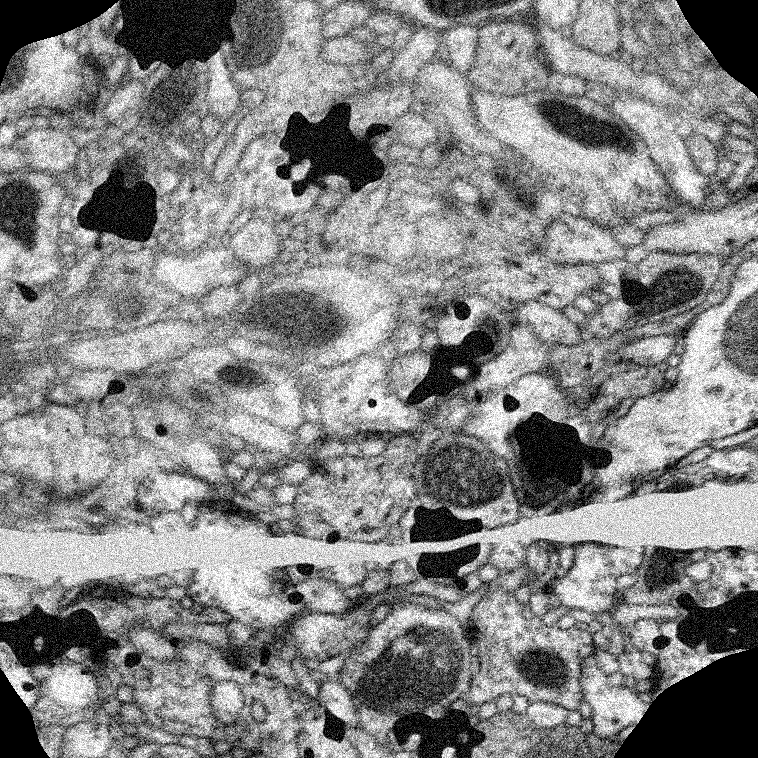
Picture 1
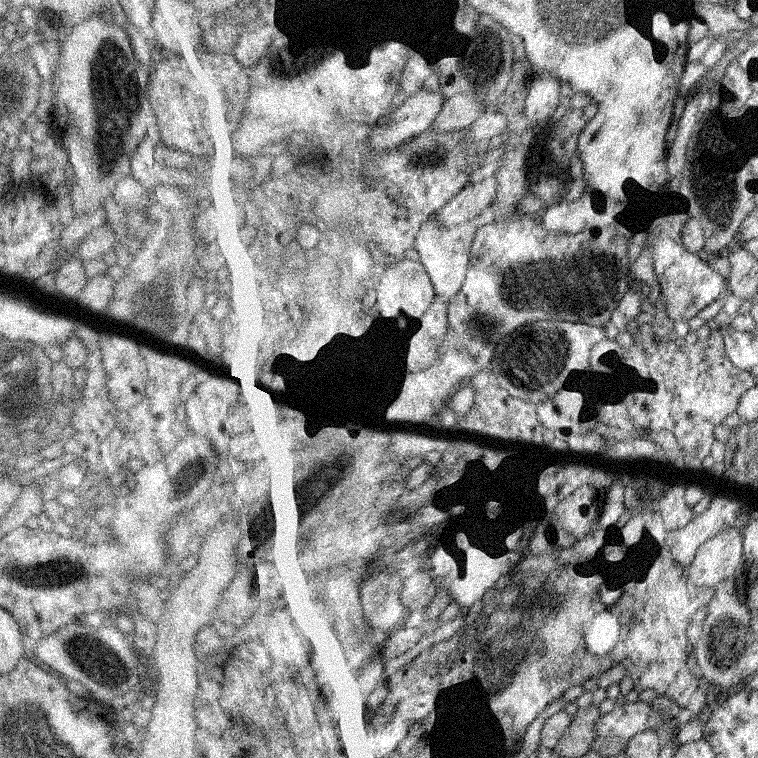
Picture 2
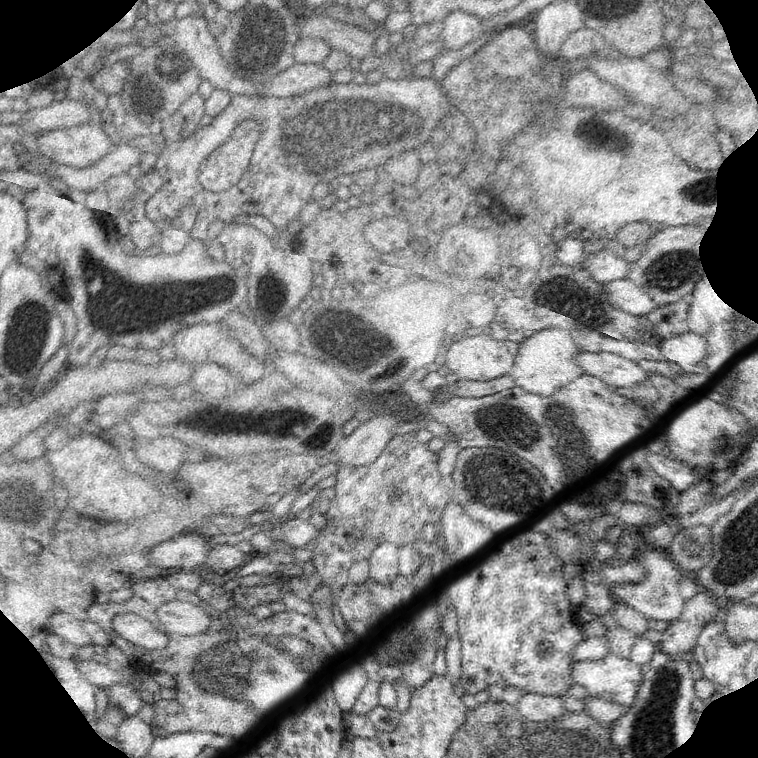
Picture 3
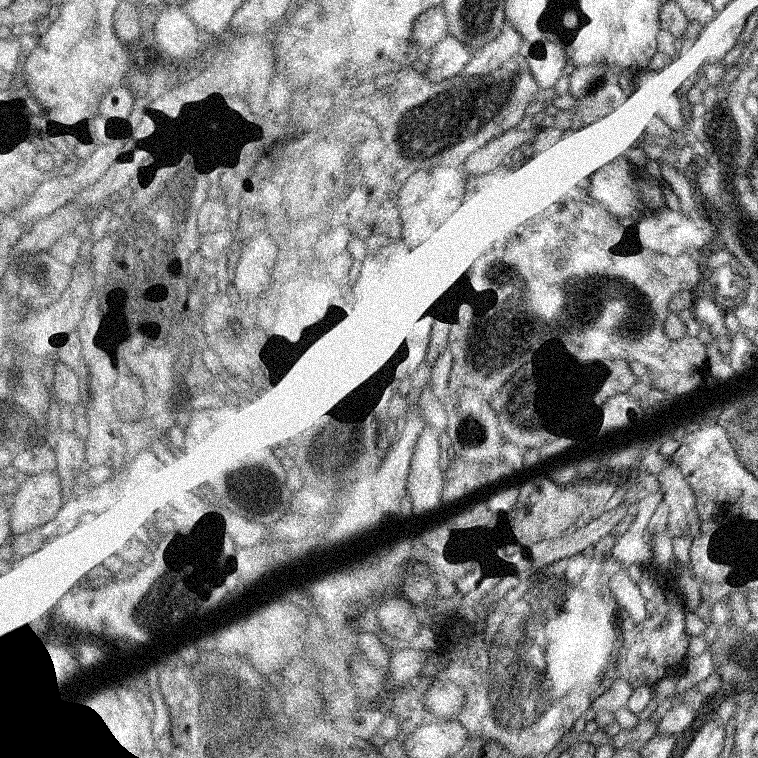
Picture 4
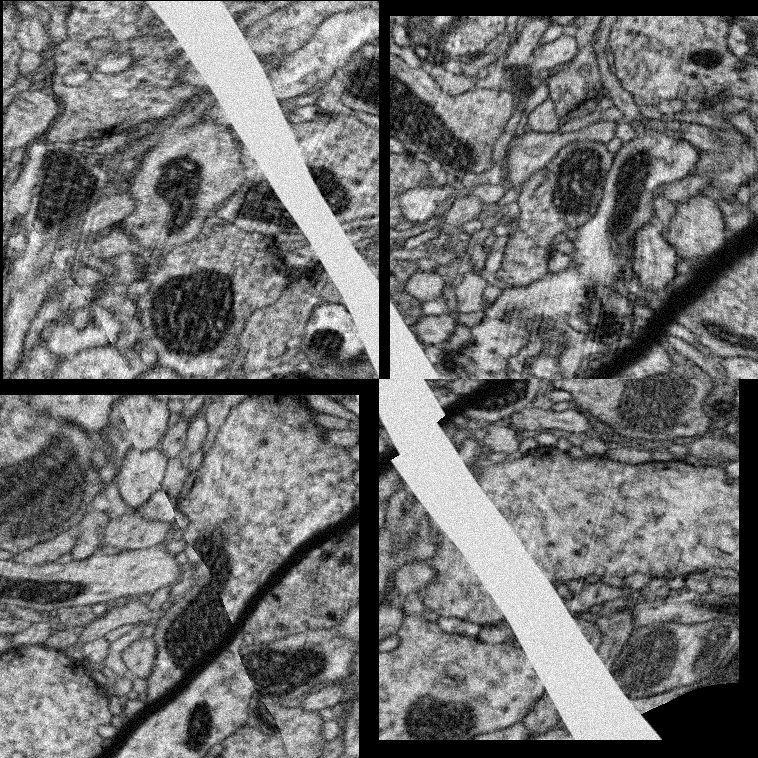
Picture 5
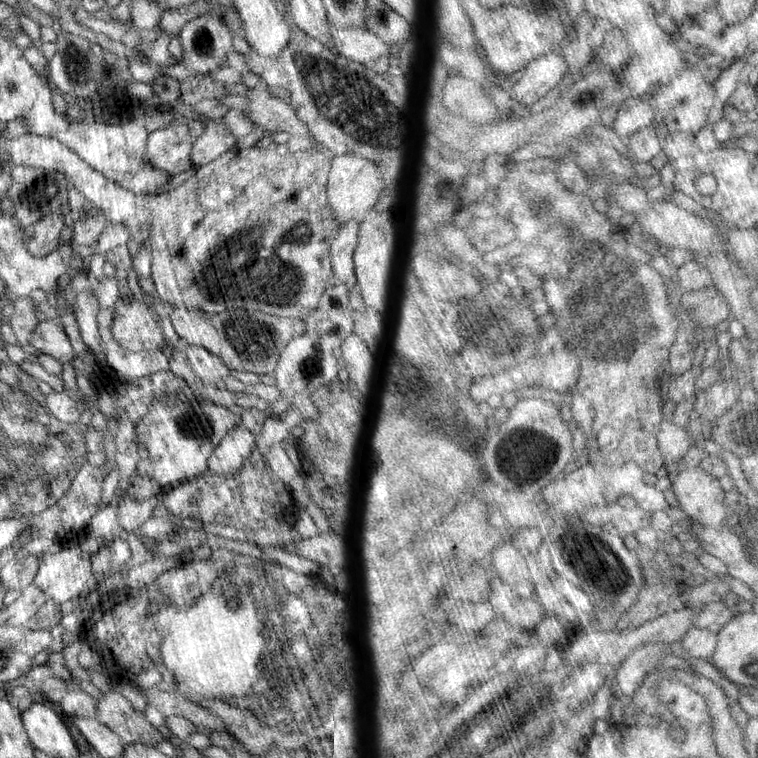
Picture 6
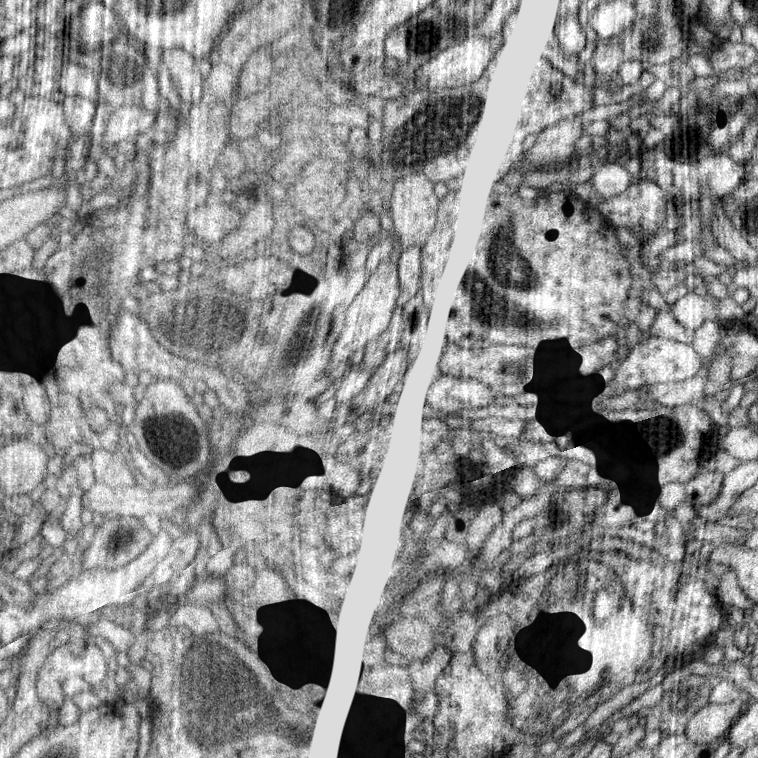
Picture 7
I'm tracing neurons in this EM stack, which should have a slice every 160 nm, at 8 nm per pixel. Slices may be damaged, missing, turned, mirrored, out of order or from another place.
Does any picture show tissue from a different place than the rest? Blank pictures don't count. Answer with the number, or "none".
5

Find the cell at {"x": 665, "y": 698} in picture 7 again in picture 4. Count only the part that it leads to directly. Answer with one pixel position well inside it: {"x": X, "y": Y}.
{"x": 638, "y": 739}

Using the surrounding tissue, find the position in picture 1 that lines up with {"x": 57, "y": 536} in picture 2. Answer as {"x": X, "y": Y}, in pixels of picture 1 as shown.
{"x": 68, "y": 227}

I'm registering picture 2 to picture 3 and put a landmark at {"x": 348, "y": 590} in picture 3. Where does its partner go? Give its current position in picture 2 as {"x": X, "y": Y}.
{"x": 544, "y": 482}

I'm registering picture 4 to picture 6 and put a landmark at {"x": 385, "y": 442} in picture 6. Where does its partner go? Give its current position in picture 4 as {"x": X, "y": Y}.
{"x": 369, "y": 492}

